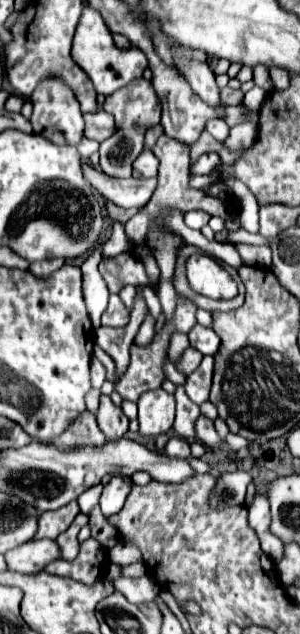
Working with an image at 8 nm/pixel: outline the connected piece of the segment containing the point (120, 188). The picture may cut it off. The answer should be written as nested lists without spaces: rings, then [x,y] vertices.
[[[82,163],[82,171],[86,181],[90,181],[90,185],[98,189],[102,197],[106,197],[110,203],[122,209],[142,209],[156,189],[156,179],[154,181],[138,181],[134,177],[112,179],[86,163]]]

